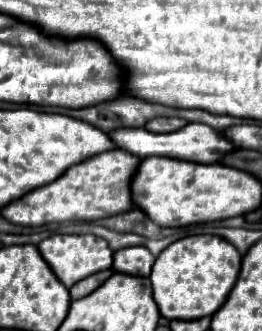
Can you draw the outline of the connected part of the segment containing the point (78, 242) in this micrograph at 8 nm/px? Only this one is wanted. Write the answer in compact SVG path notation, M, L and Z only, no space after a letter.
M54 234L54 236L46 238L46 240L42 240L38 244L38 250L44 256L44 260L48 262L48 266L52 268L52 272L60 278L60 282L66 288L70 288L72 284L76 284L78 280L82 280L82 278L86 278L90 274L112 268L112 256L114 256L108 242L104 238L92 236L92 234L84 234L84 236L78 236L78 234Z

